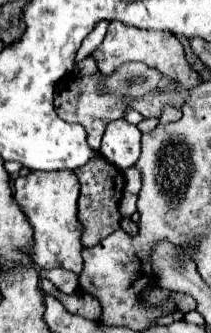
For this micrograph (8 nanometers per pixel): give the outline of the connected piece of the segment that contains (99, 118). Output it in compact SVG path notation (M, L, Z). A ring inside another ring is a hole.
M143 62L123 64L111 76L103 76L101 72L95 72L95 74L89 74L87 80L85 78L81 78L81 80L83 80L83 86L77 86L77 82L73 82L73 86L67 86L65 90L55 92L55 112L63 120L77 120L77 122L81 122L85 126L85 130L87 130L87 136L89 136L89 142L91 142L93 150L99 150L101 136L103 136L107 124L113 122L113 120L125 118L125 110L131 108L131 102L143 98L145 94L149 94L153 90L171 94L179 86L169 76L157 72L151 66L147 68L147 64L143 64ZM139 77L143 78L143 82L131 82L131 80Z

